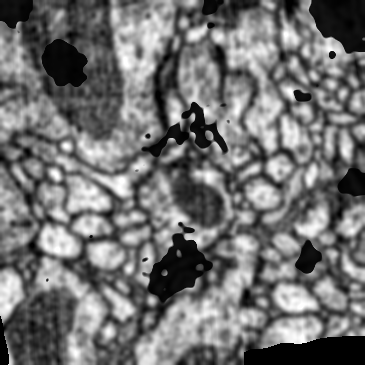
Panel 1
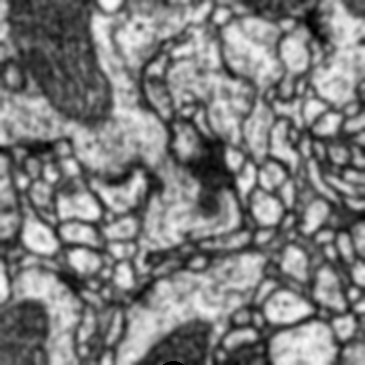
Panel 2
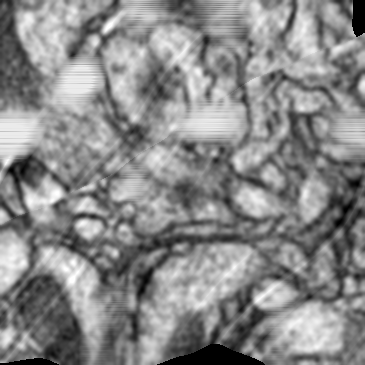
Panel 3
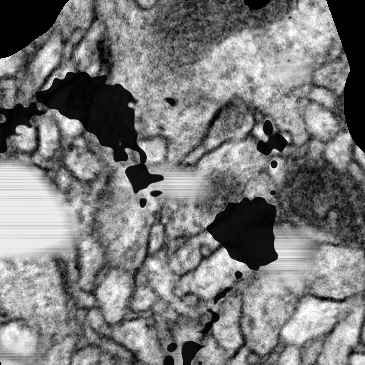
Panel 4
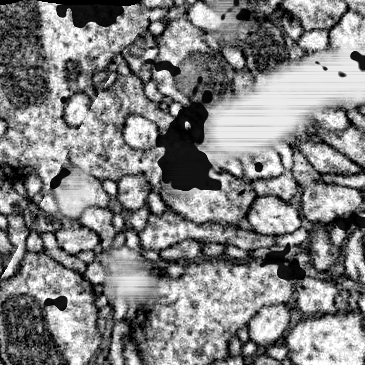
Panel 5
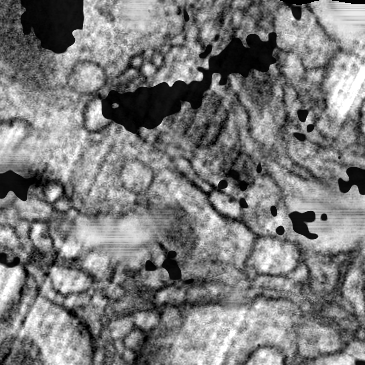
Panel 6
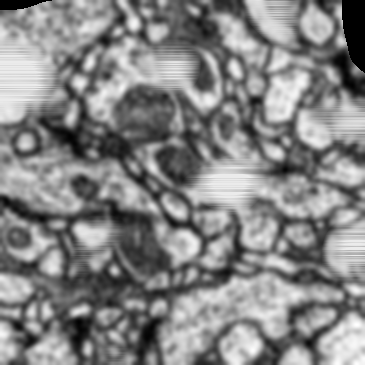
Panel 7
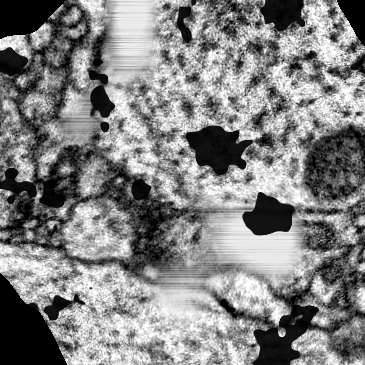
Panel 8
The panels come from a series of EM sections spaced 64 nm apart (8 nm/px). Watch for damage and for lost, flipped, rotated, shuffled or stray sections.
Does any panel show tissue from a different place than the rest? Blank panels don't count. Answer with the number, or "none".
8

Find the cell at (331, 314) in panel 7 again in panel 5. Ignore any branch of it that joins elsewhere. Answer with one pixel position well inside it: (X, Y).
(315, 297)

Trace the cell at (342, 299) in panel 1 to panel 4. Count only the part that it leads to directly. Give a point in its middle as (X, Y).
(85, 361)

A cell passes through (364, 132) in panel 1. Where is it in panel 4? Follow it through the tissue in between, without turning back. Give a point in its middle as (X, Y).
(211, 358)

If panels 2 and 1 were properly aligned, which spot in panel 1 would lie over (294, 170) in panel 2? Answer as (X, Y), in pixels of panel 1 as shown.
(310, 152)

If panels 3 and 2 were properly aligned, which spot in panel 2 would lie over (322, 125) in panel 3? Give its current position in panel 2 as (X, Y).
(338, 149)

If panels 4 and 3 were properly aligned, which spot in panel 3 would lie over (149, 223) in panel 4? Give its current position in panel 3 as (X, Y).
(195, 155)

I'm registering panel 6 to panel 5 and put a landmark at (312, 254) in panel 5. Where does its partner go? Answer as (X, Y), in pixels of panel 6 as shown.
(308, 294)

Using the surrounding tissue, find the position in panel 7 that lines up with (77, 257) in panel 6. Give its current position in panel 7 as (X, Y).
(27, 262)

